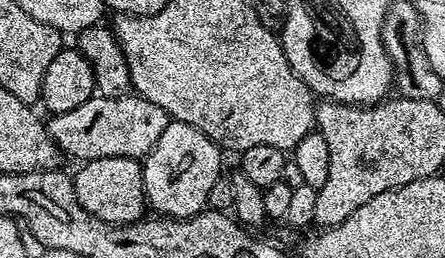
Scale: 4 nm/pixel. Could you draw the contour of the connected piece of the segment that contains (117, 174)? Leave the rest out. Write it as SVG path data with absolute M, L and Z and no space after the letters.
M107 156L91 160L80 167L78 174L72 175L75 196L88 214L93 214L103 222L128 224L142 221L147 210L145 200L145 172L142 163L135 158Z

